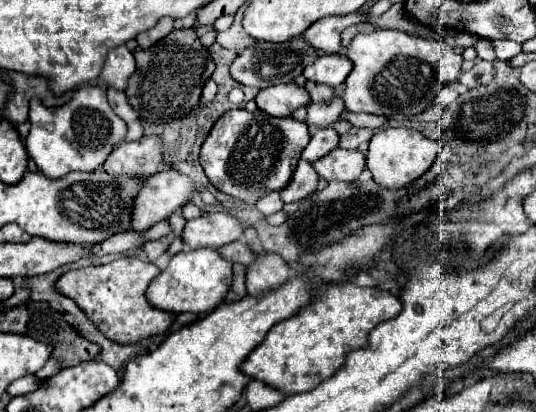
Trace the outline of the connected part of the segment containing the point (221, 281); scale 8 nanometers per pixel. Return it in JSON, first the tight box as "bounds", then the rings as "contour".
{"bounds":[147,247,233,313],"contour":[[[203,247],[203,249],[189,249],[189,251],[181,251],[177,253],[169,267],[165,271],[161,271],[149,285],[147,289],[147,299],[149,303],[153,303],[153,307],[163,309],[163,311],[171,311],[171,313],[209,313],[213,311],[215,305],[219,305],[233,281],[233,265],[229,261],[225,261],[217,249],[213,247]]]}

